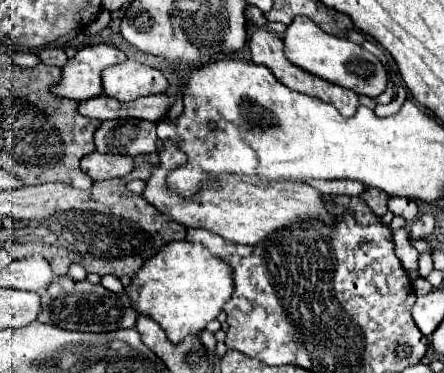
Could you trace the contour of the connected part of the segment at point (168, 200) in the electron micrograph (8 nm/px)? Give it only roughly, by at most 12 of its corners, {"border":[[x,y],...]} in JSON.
{"border":[[171,142],[143,192],[159,212],[255,246],[297,222],[335,224],[309,184],[225,178],[197,202],[165,194]]}

